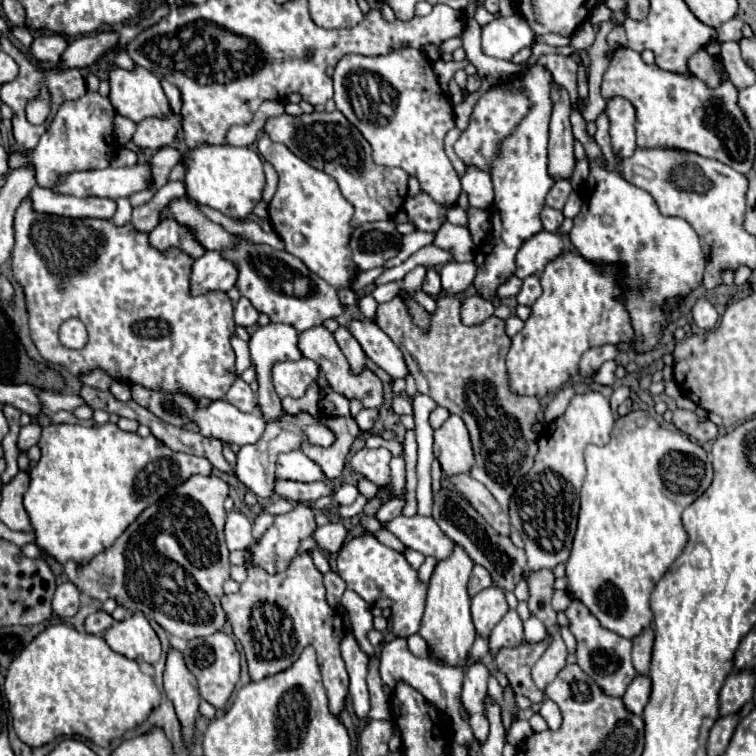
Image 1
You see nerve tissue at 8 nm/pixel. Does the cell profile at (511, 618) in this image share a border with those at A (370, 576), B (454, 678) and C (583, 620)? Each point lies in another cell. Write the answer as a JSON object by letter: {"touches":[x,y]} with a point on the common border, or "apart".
{"A":"apart","B":"apart","C":"apart"}

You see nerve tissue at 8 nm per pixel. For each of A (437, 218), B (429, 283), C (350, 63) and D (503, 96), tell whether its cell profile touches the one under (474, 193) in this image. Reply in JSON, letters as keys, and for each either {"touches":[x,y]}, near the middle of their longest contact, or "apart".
{"A":"apart","B":"apart","C":{"touches":[461,185]},"D":{"touches":[478,168]}}

